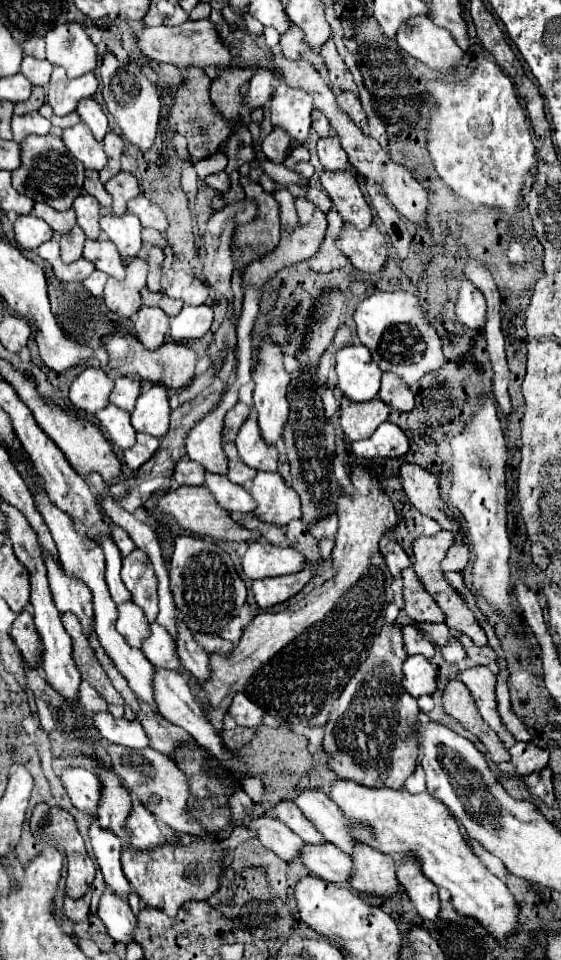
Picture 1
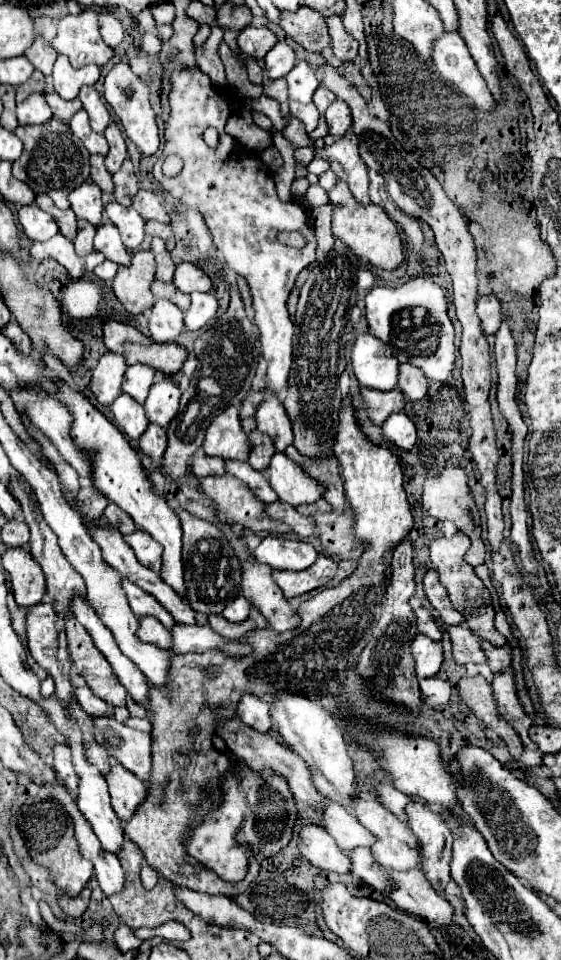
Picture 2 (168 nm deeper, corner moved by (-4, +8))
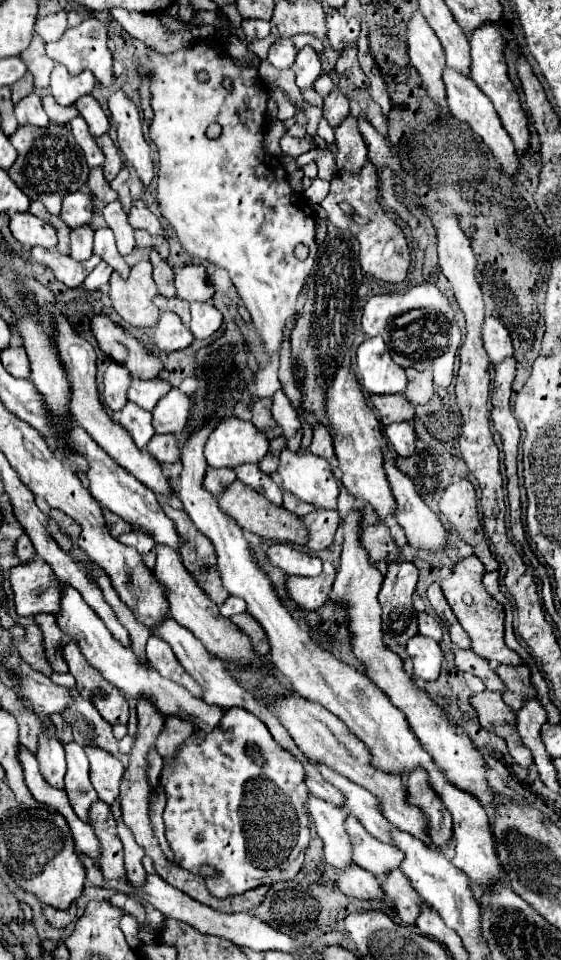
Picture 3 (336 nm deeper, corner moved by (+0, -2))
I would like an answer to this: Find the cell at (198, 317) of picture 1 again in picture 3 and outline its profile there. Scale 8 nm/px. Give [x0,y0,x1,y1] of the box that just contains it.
[190,300,224,338]

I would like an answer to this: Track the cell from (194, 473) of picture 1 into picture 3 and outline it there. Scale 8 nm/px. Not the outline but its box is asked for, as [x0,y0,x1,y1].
[204,468,234,496]

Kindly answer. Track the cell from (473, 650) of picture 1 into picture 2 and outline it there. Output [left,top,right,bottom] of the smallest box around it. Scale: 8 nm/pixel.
[482,640,510,672]

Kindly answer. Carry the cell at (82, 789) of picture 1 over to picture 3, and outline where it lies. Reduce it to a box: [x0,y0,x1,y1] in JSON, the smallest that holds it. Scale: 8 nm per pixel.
[36,726,66,788]

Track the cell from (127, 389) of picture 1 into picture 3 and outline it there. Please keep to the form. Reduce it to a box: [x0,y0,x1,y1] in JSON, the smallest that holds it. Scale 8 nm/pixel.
[128,378,172,410]

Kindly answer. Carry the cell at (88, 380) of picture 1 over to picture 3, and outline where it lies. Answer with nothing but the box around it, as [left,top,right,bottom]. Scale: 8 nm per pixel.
[102,362,132,412]

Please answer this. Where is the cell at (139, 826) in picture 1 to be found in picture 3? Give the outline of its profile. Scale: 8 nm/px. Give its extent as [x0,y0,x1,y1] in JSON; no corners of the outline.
[84,748,124,804]

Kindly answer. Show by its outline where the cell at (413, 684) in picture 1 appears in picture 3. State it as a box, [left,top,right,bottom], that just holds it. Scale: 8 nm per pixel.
[406,634,442,682]

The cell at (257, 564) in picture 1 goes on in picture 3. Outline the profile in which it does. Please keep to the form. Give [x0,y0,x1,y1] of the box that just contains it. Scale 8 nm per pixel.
[266,544,322,576]

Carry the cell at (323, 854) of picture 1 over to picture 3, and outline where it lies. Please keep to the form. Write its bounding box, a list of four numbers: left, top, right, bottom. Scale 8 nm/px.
[382,870,424,926]

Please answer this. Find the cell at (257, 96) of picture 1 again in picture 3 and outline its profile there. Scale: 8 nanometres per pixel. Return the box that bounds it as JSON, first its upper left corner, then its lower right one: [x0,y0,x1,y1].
[268,38,296,70]

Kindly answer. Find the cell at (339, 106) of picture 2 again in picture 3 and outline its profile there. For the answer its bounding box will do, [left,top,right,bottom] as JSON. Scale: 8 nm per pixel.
[324,90,350,128]

